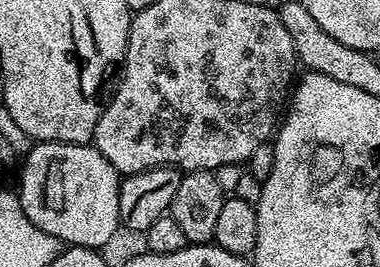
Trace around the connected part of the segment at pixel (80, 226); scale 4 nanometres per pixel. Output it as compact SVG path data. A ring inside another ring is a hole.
M36 143L23 156L19 175L18 194L26 217L42 233L58 237L61 244L104 249L116 230L121 230L118 197L122 176L94 145Z

